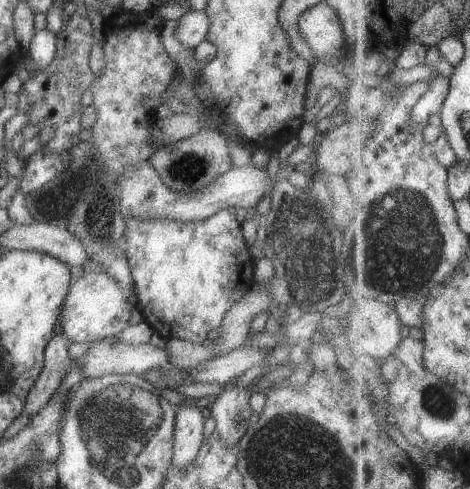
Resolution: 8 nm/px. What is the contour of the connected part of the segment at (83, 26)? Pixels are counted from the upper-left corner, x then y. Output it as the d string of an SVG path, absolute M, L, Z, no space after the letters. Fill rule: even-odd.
M71 14L70 19L61 26L61 31L56 35L57 44L55 59L51 60L43 70L32 72L29 79L23 82L19 93L19 102L16 104L17 113L27 116L27 123L37 128L39 148L36 152L41 154L57 154L69 151L78 144L81 132L81 94L89 88L93 74L89 69L89 52L93 38L91 36L93 24L87 14L77 16Z

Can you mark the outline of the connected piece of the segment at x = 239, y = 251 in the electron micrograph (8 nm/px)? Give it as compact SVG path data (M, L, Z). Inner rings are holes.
M233 207L223 208L204 220L175 222L175 220L139 220L124 222L126 262L135 286L137 304L143 322L152 332L165 340L185 340L193 344L207 342L207 333L218 329L223 314L238 302L255 284L254 259L243 240L241 224Z

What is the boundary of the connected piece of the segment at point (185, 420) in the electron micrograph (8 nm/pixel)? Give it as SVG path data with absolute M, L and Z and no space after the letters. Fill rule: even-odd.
M175 406L175 424L173 428L172 458L173 468L187 468L203 443L203 418L197 406Z

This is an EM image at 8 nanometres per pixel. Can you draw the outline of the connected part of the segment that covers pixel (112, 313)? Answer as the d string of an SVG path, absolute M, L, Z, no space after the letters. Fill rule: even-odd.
M91 272L71 282L64 301L57 327L67 334L71 343L91 344L106 337L113 337L128 326L132 307L128 293L119 288L119 284L107 272Z

